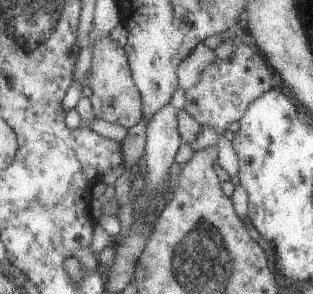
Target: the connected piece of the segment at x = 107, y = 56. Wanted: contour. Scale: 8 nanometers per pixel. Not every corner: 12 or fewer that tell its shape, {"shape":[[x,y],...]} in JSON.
{"shape":[[102,38],[88,71],[97,119],[141,128],[142,91],[124,46]]}

